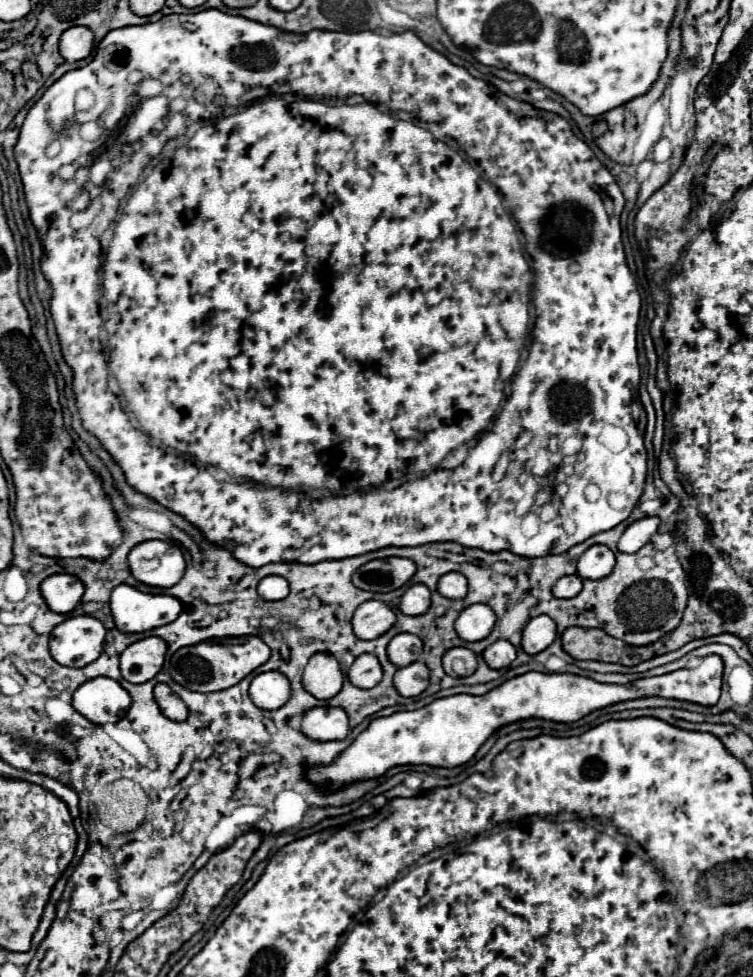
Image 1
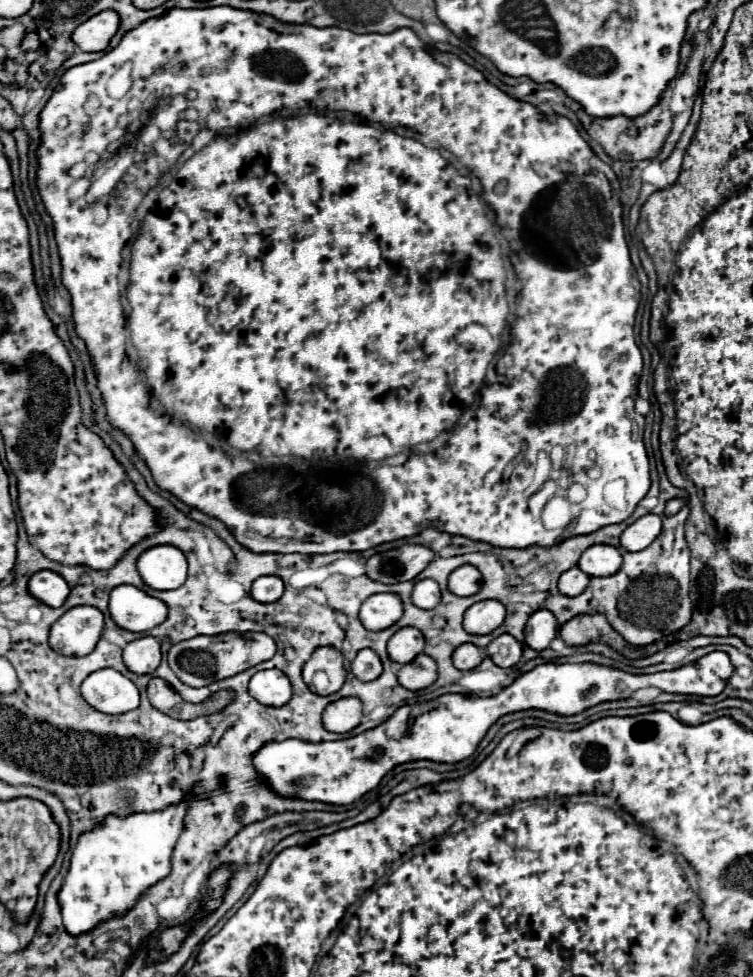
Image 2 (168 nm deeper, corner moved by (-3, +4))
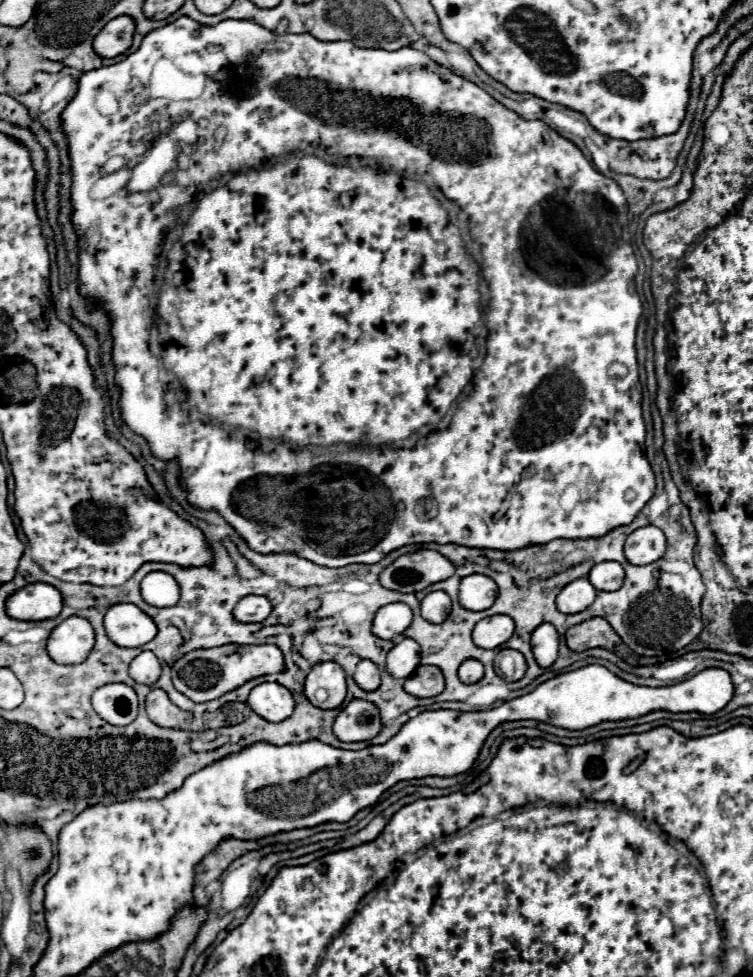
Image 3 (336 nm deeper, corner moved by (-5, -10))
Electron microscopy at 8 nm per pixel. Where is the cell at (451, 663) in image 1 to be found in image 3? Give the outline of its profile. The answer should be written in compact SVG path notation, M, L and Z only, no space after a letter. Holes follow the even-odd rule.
M468 659L460 665L458 677L462 683L478 683L484 677L484 665L476 659Z

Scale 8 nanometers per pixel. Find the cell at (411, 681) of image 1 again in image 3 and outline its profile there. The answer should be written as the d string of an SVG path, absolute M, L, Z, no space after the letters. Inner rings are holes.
M420 665L404 683L404 691L416 697L436 697L444 691L444 675L434 665Z

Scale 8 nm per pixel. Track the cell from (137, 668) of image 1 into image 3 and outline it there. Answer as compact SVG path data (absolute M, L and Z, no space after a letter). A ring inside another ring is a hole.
M142 651L134 661L130 663L130 677L136 683L154 685L160 677L160 661L152 651Z

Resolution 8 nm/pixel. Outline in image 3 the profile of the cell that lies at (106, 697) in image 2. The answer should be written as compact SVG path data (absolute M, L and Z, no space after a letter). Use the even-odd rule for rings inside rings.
M108 683L94 691L92 707L112 725L128 725L136 719L138 699L132 687L124 683Z

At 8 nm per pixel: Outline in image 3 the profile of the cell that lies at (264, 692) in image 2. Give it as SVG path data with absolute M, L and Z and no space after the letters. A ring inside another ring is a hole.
M260 683L250 691L248 705L266 721L284 721L294 711L294 697L280 683Z

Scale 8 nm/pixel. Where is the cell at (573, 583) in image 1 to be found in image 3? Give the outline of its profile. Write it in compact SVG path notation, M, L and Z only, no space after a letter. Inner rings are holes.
M576 579L568 583L560 595L556 597L556 607L562 613L580 613L592 605L596 599L596 589L590 585L588 579Z

